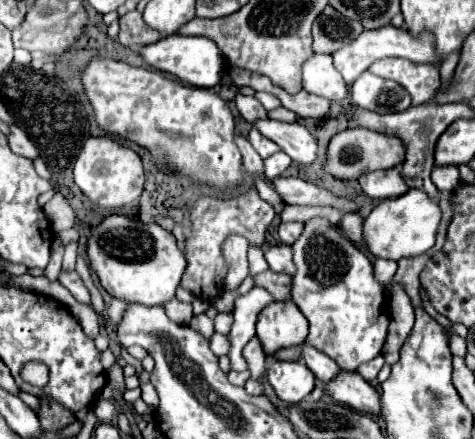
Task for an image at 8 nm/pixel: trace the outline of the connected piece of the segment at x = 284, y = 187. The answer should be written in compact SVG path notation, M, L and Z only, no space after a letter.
M278 176L272 180L272 188L278 192L284 204L306 204L306 206L334 206L342 212L356 210L356 204L330 194L328 190L306 182L302 178Z

